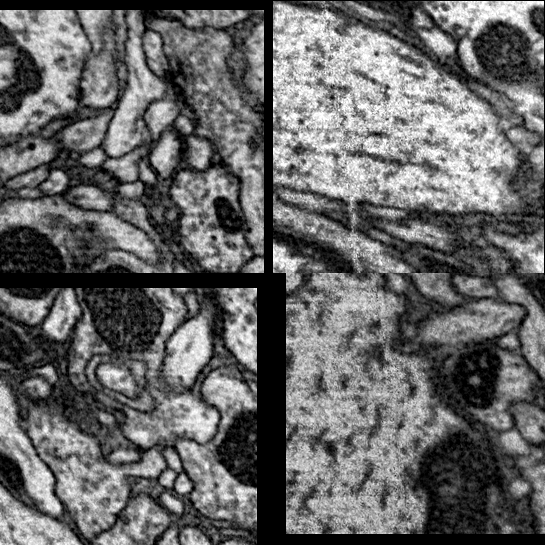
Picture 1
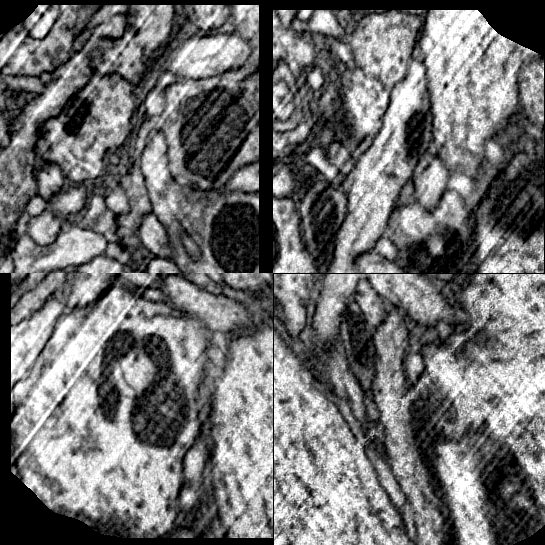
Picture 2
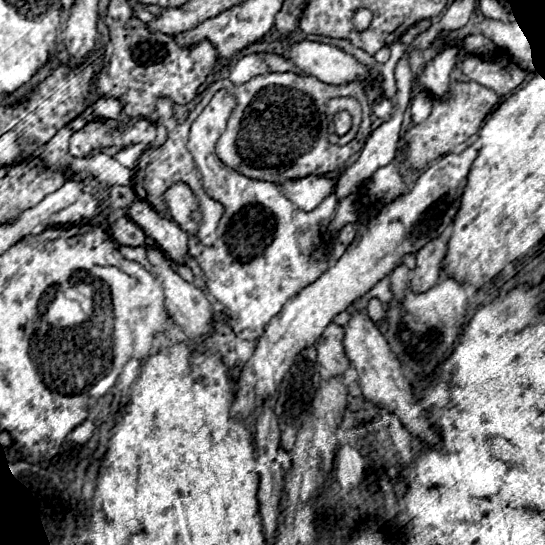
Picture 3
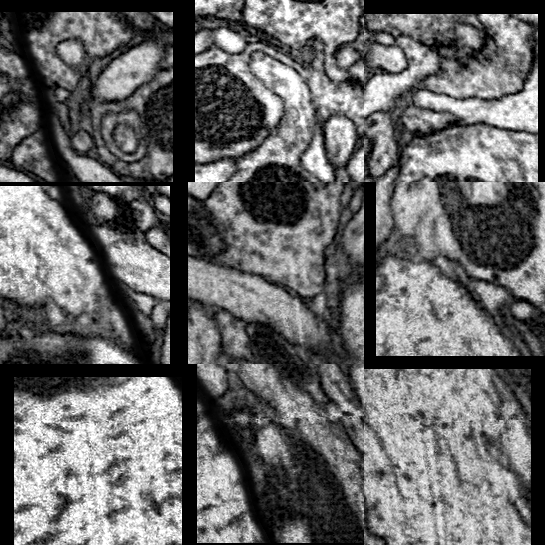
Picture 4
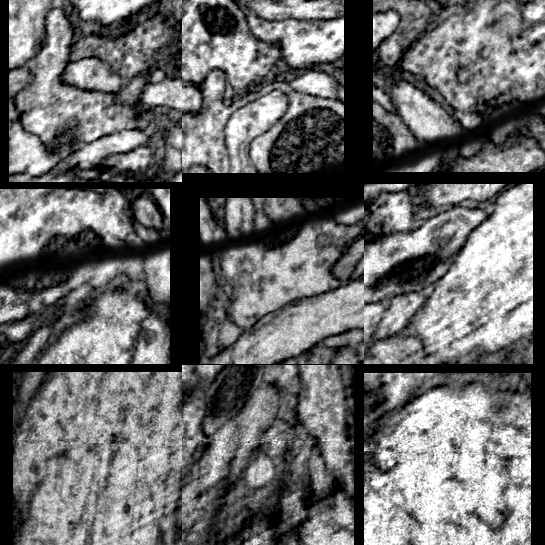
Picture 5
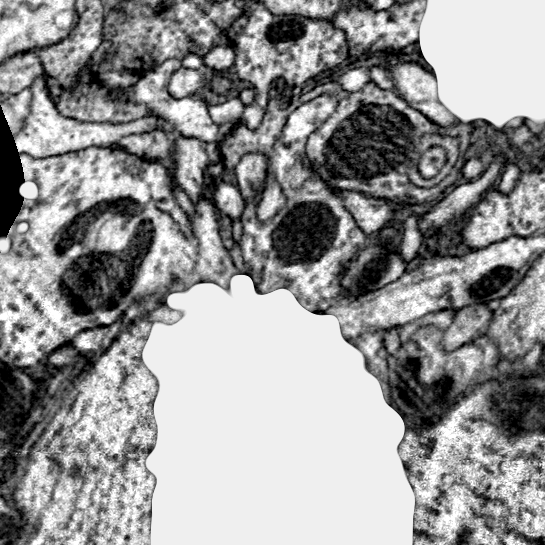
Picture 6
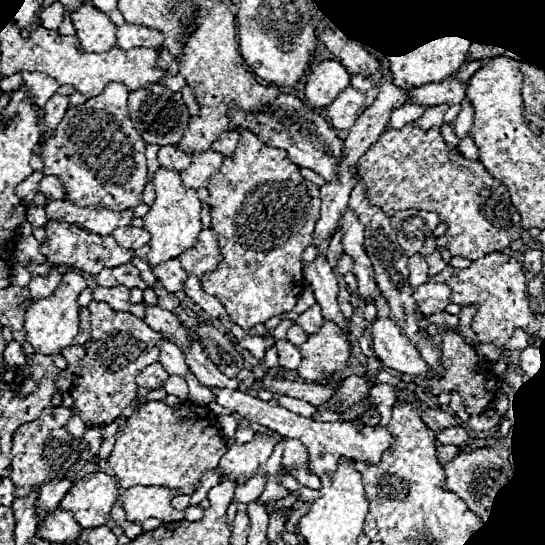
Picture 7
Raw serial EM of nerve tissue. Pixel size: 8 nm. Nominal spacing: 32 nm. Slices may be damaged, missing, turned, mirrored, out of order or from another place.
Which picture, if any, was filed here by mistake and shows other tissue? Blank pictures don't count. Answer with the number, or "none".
7

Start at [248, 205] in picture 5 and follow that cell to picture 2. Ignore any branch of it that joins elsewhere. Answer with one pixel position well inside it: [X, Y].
[153, 235]

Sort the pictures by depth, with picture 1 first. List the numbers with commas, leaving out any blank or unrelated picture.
1, 2, 6, 4, 3, 5

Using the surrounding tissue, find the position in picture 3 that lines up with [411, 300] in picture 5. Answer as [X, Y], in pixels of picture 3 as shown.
[432, 252]

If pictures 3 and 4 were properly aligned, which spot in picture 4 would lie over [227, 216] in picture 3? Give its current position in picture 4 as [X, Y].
[298, 169]

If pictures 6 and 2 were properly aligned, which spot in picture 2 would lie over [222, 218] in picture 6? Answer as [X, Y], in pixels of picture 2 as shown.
[196, 278]

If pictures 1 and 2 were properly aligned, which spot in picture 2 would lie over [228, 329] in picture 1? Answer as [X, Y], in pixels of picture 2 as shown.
[156, 40]

